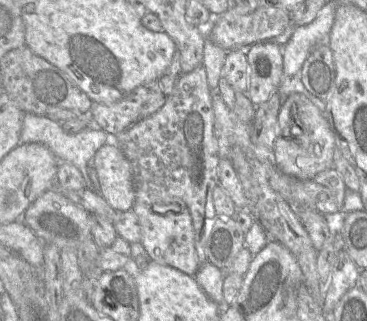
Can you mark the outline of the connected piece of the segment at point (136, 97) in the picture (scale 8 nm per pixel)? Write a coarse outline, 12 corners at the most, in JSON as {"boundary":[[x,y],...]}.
{"boundary":[[148,87],[115,103],[93,102],[100,129],[119,134],[140,120]]}

